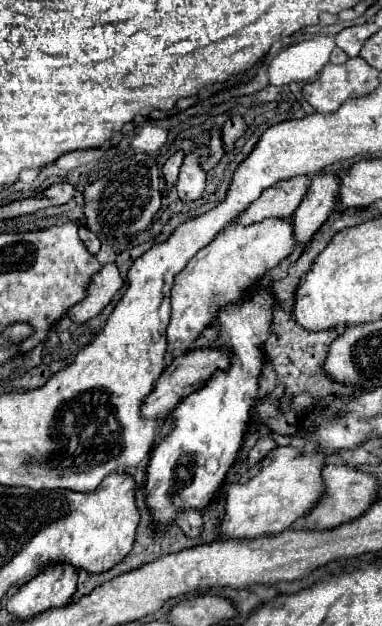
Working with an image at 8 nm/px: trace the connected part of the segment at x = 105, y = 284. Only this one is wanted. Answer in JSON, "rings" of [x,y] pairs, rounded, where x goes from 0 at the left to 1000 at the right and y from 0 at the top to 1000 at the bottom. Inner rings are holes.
{"rings":[[[277,422],[262,435],[251,435],[236,447],[236,463],[220,479],[194,486],[178,495],[178,505],[194,518],[220,518],[241,508],[251,508],[293,479],[293,473],[319,460],[325,447],[309,438],[309,428],[298,422]]]}

